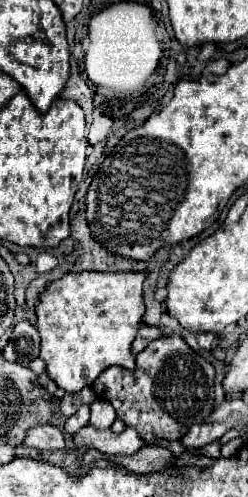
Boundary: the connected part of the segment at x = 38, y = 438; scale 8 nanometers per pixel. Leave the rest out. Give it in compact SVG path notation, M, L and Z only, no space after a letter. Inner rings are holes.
M47 422L45 426L35 426L27 430L27 438L23 440L23 446L37 450L59 450L65 448L65 438L57 426Z

